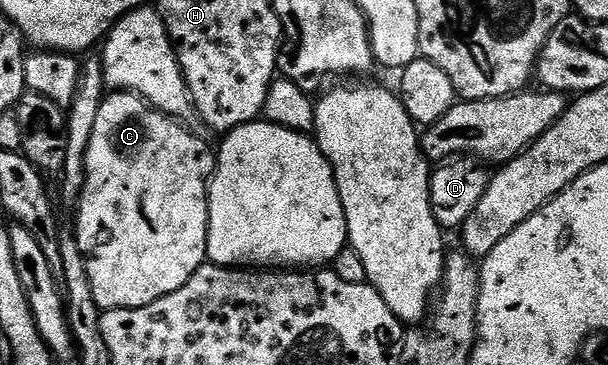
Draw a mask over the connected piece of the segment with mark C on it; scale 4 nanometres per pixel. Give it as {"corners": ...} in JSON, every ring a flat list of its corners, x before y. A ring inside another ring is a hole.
{"corners":[[114,90,103,99,100,106,100,114,96,114,96,126,92,126,92,138,86,147,86,181,82,187,82,197,78,199,76,211,78,211,78,249,82,251,82,257,86,259,88,270,88,282,92,286,92,298,99,309,109,310,111,308,143,308,184,286,196,270,207,263,206,239,208,238,208,185,210,177,214,175,216,163,216,152,209,148,194,132,189,132,183,121,175,120,164,112,158,111,152,105,146,103,141,96,135,92]]}

